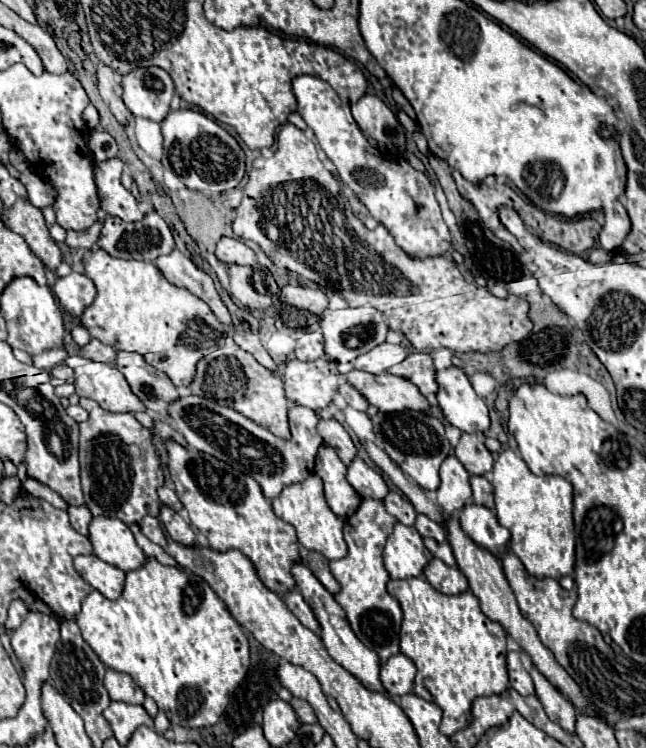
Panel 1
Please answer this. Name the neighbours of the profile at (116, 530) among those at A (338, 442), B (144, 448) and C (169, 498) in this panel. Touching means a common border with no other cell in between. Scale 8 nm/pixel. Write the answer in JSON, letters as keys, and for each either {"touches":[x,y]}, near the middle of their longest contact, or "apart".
{"A":"apart","B":{"touches":[112,517]},"C":"apart"}

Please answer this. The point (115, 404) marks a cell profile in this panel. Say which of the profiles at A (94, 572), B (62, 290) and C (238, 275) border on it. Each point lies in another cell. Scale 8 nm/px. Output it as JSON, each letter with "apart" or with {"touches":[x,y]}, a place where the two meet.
{"A":"apart","B":"apart","C":"apart"}

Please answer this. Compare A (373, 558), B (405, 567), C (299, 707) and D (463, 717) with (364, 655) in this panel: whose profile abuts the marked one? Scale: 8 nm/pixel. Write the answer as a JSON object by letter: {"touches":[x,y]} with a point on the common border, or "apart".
{"A":{"touches":[353,630]},"B":"apart","C":"apart","D":"apart"}

